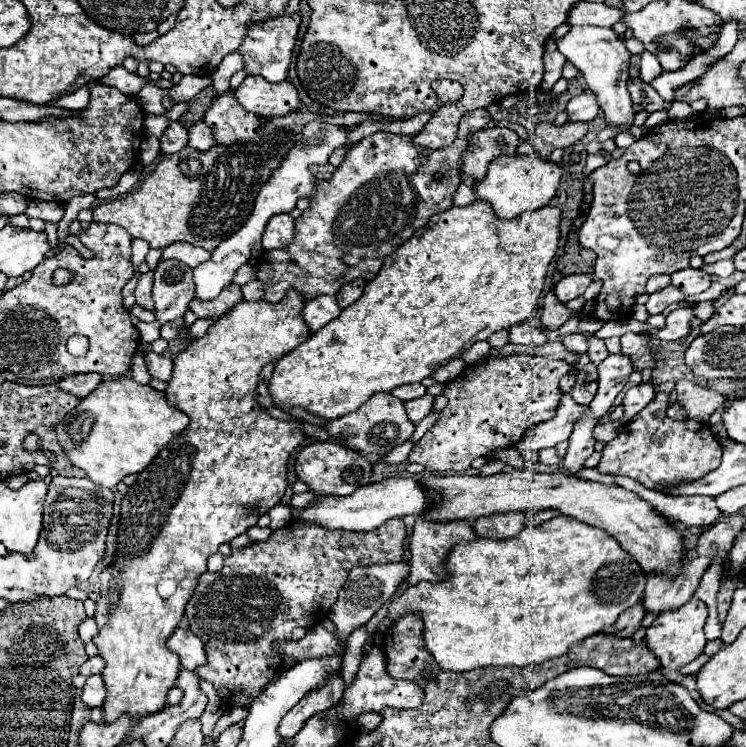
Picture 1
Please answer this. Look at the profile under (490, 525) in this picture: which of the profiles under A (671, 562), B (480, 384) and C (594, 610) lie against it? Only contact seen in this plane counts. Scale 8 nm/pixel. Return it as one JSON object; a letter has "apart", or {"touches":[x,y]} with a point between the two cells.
{"A":{"touches":[500,512]},"B":"apart","C":{"touches":[501,538]}}

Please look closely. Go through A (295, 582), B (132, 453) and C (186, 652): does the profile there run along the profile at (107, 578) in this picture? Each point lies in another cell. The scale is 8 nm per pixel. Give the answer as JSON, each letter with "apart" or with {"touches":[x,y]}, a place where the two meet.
{"A":{"touches":[193,591]},"B":{"touches":[179,410]},"C":{"touches":[172,650]}}

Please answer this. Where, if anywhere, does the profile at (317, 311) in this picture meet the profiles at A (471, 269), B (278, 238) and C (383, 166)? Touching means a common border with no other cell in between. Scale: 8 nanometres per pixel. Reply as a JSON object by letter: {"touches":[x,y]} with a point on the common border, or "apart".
{"A":{"touches":[327,323]},"B":"apart","C":{"touches":[320,295]}}

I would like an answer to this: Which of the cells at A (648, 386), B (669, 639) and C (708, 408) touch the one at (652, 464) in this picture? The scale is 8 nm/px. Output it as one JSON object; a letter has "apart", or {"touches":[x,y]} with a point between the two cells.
{"A":{"touches":[640,410]},"B":"apart","C":{"touches":[697,420]}}

